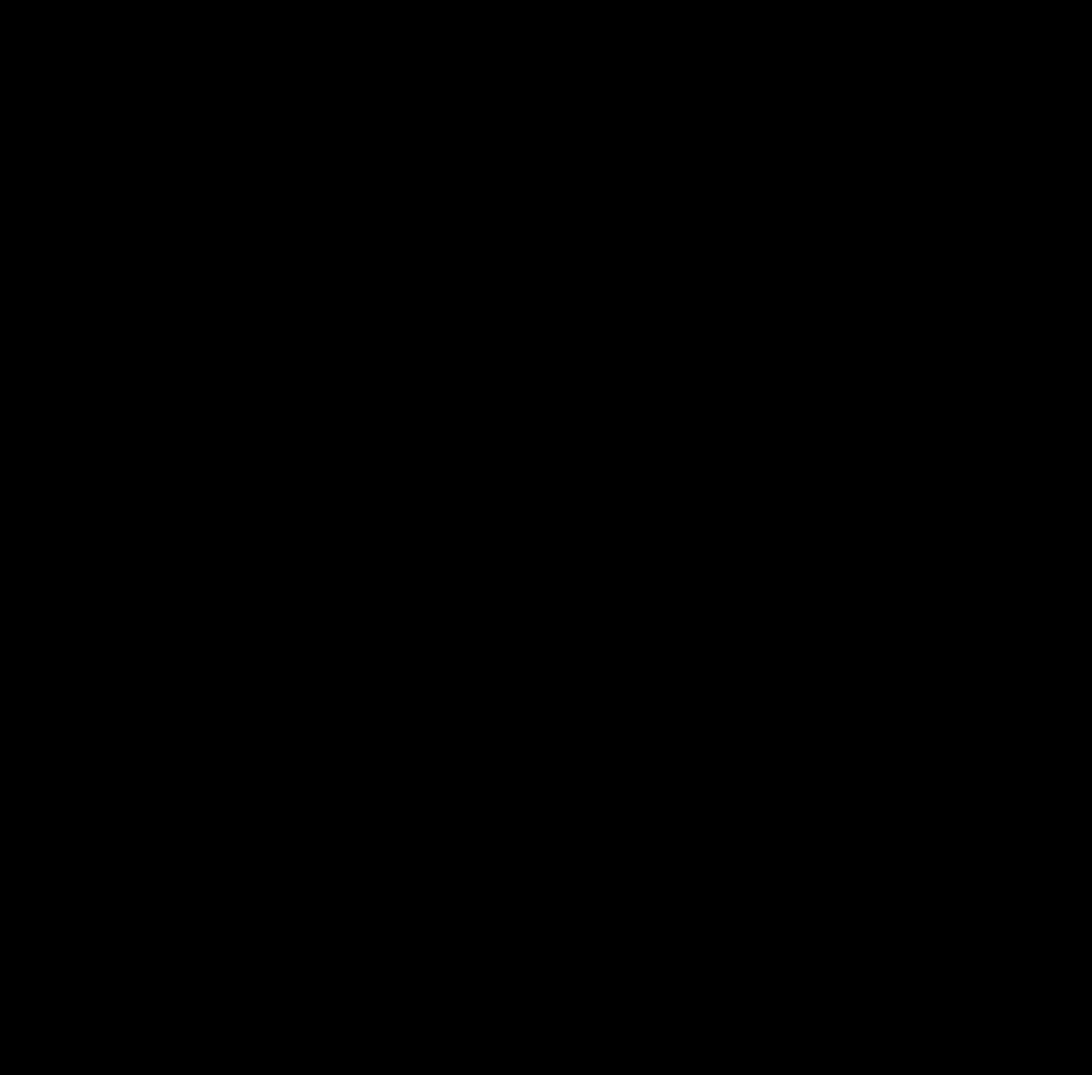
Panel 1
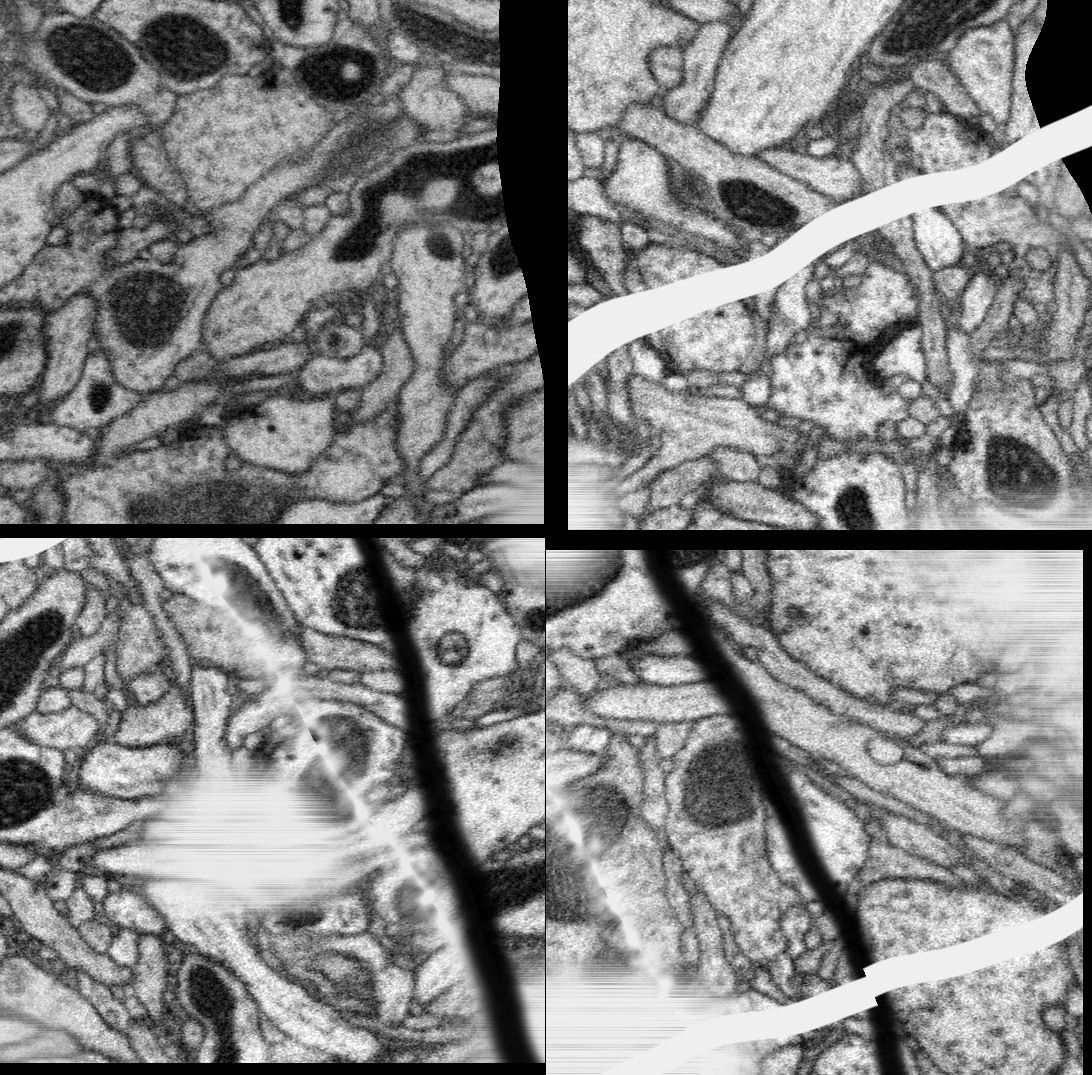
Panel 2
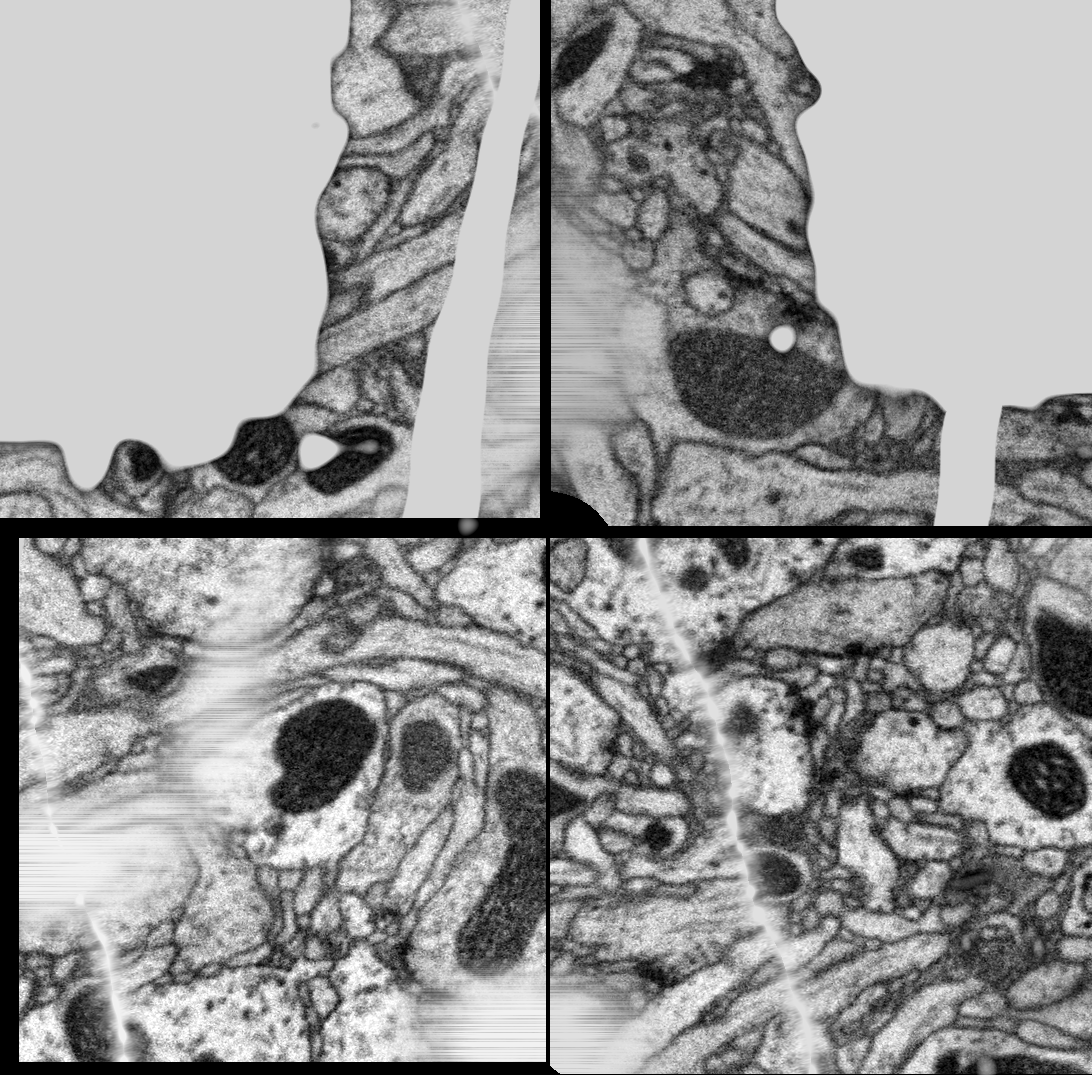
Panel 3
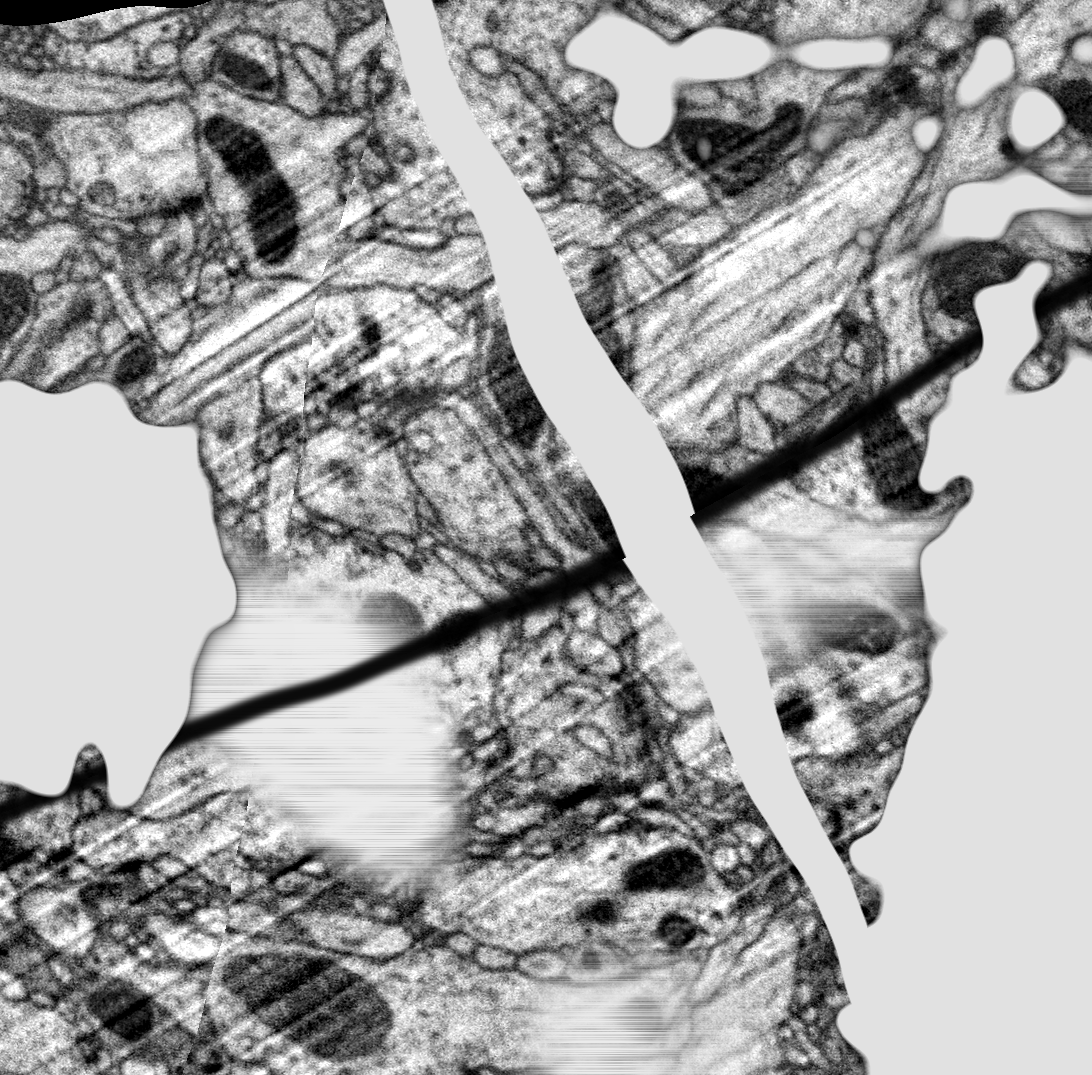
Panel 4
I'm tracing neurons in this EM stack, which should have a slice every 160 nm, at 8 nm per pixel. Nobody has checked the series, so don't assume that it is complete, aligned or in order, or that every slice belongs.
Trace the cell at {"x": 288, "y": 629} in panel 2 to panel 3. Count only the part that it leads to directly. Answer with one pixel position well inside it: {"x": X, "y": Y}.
{"x": 372, "y": 1044}

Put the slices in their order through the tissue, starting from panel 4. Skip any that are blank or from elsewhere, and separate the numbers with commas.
4, 3, 2

